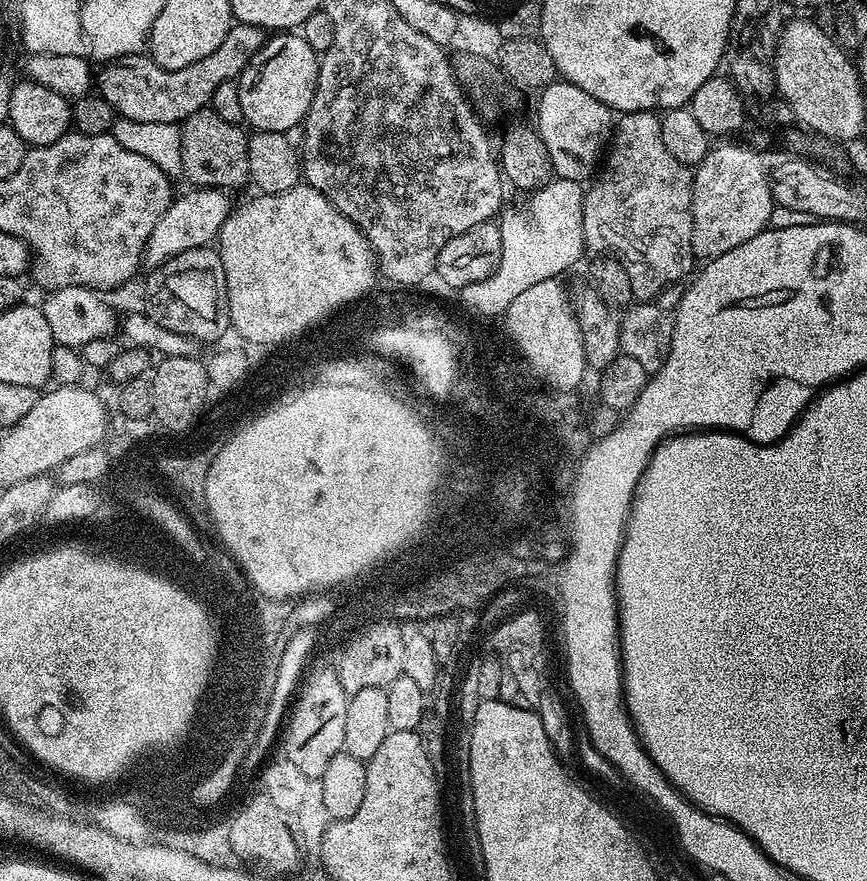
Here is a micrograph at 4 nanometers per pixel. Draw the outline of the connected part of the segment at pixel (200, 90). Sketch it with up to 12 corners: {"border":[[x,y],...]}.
{"border":[[233,23],[182,70],[151,55],[107,61],[98,95],[117,117],[181,125],[262,50],[265,29]]}

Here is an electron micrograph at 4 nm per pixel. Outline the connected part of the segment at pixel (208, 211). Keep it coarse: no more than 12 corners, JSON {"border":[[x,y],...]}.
{"border":[[193,187],[158,218],[149,269],[211,245],[232,211],[229,193]]}

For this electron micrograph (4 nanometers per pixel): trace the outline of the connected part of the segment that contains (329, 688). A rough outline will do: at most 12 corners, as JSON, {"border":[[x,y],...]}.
{"border":[[335,671],[299,685],[283,755],[319,778],[344,751],[349,695]]}

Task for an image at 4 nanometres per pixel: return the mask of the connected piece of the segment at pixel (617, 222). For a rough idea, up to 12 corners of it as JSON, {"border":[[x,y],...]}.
{"border":[[625,112],[583,238],[637,301],[693,271],[693,169]]}

